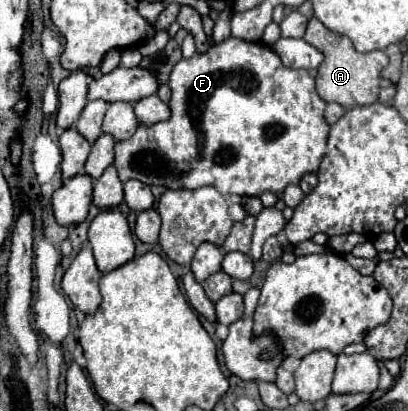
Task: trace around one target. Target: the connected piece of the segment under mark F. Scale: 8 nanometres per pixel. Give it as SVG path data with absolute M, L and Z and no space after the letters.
M227 38L219 44L211 44L207 52L197 52L193 58L189 60L181 60L171 76L169 76L169 88L171 88L171 118L167 122L159 122L159 124L139 124L137 132L115 144L115 168L119 172L119 178L123 182L135 178L147 186L165 186L167 190L179 190L179 188L201 188L201 186L213 186L217 188L223 196L261 196L263 192L283 192L289 184L299 184L301 176L307 172L317 172L319 164L327 152L327 138L329 138L329 124L323 116L327 102L321 100L317 96L315 90L315 80L309 76L307 70L295 70L295 68L287 68L283 66L281 58L273 52L271 46L261 44L261 42L245 42L245 40L237 40L237 38Z

